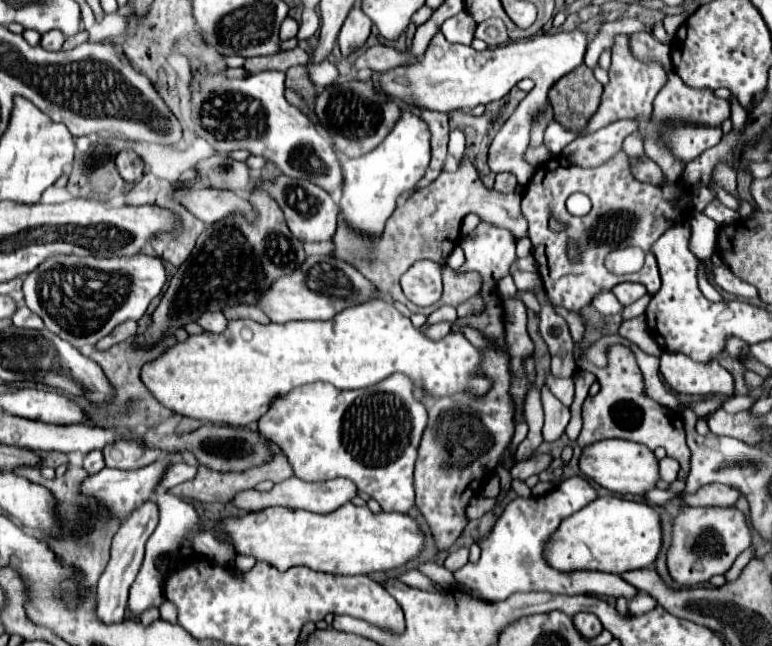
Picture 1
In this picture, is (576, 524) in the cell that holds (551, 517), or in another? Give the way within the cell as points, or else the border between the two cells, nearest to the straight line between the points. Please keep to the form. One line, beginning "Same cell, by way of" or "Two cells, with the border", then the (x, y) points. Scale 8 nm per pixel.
Two cells, with the border (584, 506), (582, 510), (578, 510), (569, 518), (566, 518), (561, 523), (557, 533), (551, 538)

